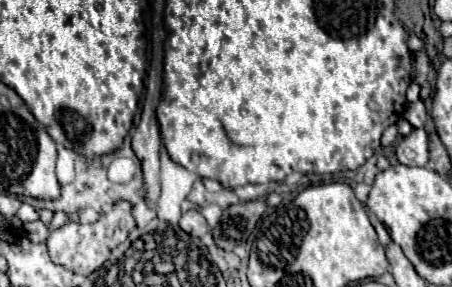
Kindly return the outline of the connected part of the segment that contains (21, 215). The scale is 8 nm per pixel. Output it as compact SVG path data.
M22 203L21 207L16 213L16 217L23 223L39 220L37 211L27 203Z

